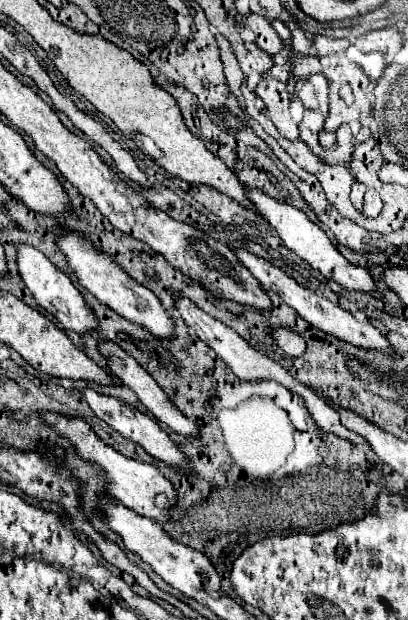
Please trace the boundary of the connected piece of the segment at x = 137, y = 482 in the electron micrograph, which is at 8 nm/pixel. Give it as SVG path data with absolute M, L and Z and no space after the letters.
M42 413L42 419L54 427L62 437L70 439L76 445L76 451L80 457L94 461L96 465L100 465L106 471L108 477L108 493L120 501L124 507L136 511L142 517L148 517L156 523L166 523L170 519L170 511L172 507L176 507L178 503L178 493L174 489L174 485L150 463L142 463L138 459L130 459L124 457L122 453L114 451L112 447L108 447L106 443L102 443L94 431L90 429L88 423L84 423L82 419L74 419L74 417L64 417L58 413Z

